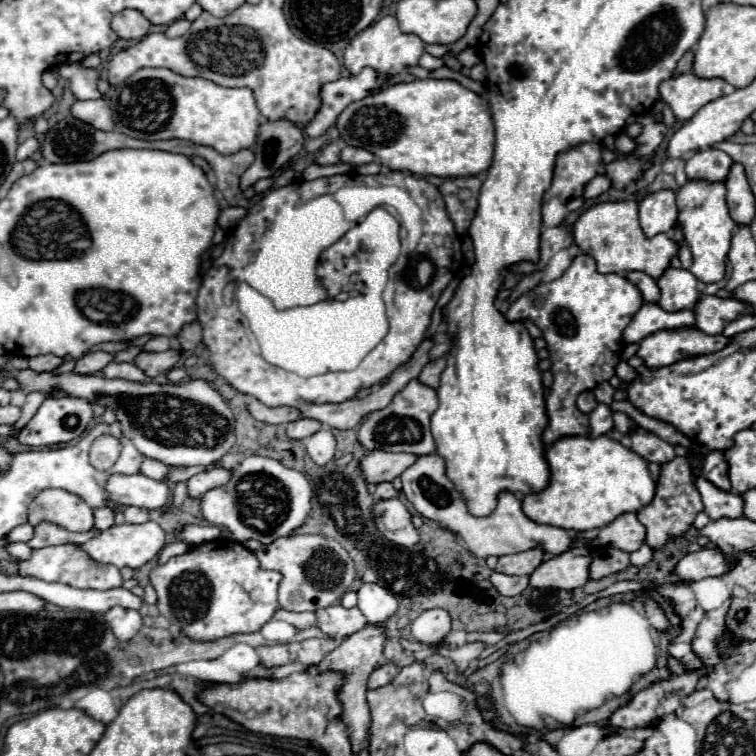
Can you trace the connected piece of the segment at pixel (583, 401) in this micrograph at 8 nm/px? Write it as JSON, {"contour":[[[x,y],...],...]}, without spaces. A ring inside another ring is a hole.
{"contour":[[[584,391],[584,393],[578,395],[576,405],[578,405],[578,409],[580,409],[582,413],[590,413],[590,411],[598,405],[598,401],[594,399],[594,393],[592,393],[592,391]]]}

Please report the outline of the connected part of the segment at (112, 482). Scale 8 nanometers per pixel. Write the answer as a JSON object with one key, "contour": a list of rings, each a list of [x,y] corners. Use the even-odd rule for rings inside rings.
{"contour":[[[142,473],[110,475],[106,481],[106,495],[118,505],[136,505],[144,509],[162,509],[170,501],[164,481],[154,481]]]}

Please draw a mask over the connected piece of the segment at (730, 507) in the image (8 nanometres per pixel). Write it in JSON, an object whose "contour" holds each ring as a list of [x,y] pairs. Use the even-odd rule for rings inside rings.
{"contour":[[[690,445],[688,451],[690,451],[688,459],[696,457],[700,461],[700,465],[690,467],[690,471],[692,471],[692,477],[694,477],[694,485],[702,495],[706,515],[710,519],[722,519],[722,517],[734,517],[736,519],[736,517],[742,517],[742,505],[744,505],[742,497],[734,495],[730,491],[722,491],[716,485],[712,485],[708,479],[704,479],[704,475],[702,475],[702,459],[704,459],[704,455],[700,453],[698,445]]]}

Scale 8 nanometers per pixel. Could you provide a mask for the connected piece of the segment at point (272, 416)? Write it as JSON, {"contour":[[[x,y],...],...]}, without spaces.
{"contour":[[[252,399],[248,403],[248,413],[262,421],[262,423],[270,423],[270,425],[278,425],[278,423],[290,423],[290,421],[296,421],[300,417],[298,409],[292,409],[292,407],[266,407],[264,403],[260,403],[258,399]]]}

